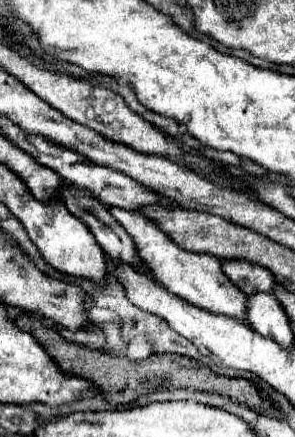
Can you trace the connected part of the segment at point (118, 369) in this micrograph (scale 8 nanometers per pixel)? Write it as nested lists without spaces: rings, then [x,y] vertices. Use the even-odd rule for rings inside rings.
[[[20,316],[16,318],[16,324],[30,332],[36,340],[40,340],[40,344],[48,350],[48,354],[54,358],[54,362],[68,374],[74,376],[84,376],[86,380],[90,380],[92,384],[96,384],[106,398],[112,404],[134,404],[138,398],[148,396],[152,392],[156,392],[158,388],[194,388],[194,390],[206,390],[206,392],[216,392],[216,394],[226,394],[234,400],[238,400],[240,404],[246,404],[248,408],[260,412],[260,414],[268,414],[268,406],[270,402],[266,398],[262,398],[258,386],[252,380],[244,380],[244,378],[228,378],[228,376],[218,376],[214,374],[208,366],[186,358],[186,356],[178,356],[178,354],[152,354],[146,360],[128,360],[128,358],[120,358],[102,352],[102,350],[86,350],[80,344],[72,344],[68,342],[58,330],[44,326],[40,320],[32,318],[32,316]]]

